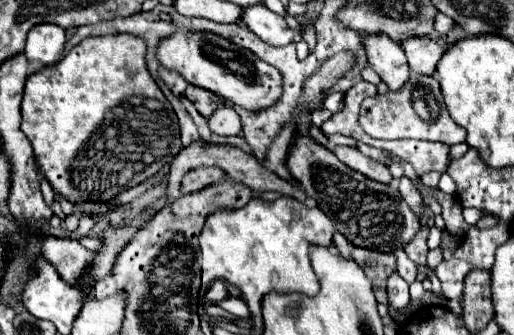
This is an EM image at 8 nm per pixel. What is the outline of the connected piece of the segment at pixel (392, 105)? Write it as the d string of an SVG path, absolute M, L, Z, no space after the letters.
M413 76L407 82L407 88L403 88L403 92L397 92L397 94L389 92L389 94L377 94L377 96L365 98L361 104L359 124L369 136L383 138L383 140L413 138L413 140L443 142L447 146L465 142L463 128L459 128L447 112L439 82L429 76Z

